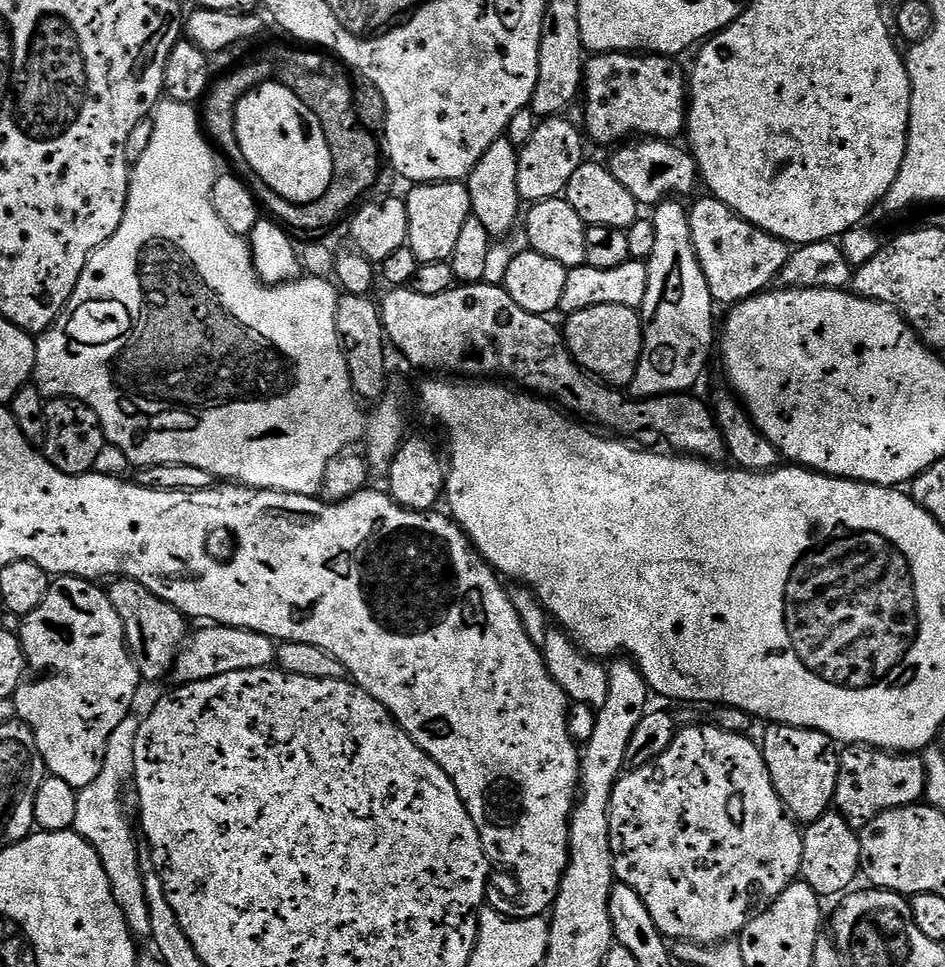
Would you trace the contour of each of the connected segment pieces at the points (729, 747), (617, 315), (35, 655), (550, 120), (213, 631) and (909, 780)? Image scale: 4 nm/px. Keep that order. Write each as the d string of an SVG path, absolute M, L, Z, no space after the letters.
M696 724L693 728L681 727L673 735L670 746L658 758L654 758L646 766L625 771L616 781L610 802L610 850L612 865L616 871L615 879L619 883L630 886L630 890L638 893L638 898L646 902L646 910L650 910L650 918L654 918L654 926L672 942L690 944L722 944L726 940L739 937L740 932L748 924L753 915L752 891L761 892L767 898L775 898L782 894L791 884L797 883L802 866L801 829L784 808L782 798L778 798L778 790L774 790L774 782L770 782L770 770L766 770L764 754L759 743L756 744L748 736L739 736L736 732L727 732L724 728L715 728L712 724Z
M603 304L573 312L565 320L568 321L562 324L564 341L570 354L586 371L614 388L623 389L631 383L644 345L644 326L637 309Z
M77 576L55 577L49 583L46 598L42 598L42 606L23 617L24 629L18 632L27 667L49 672L49 676L21 683L14 697L16 716L32 729L45 769L77 790L90 786L98 778L106 742L110 742L110 734L114 734L118 722L133 711L136 691L142 687L140 671L134 666L128 643L124 641L122 618L118 618L118 610L114 610L107 591L100 586Z
M558 115L541 119L536 125L534 134L530 134L530 138L519 149L518 194L521 201L529 205L537 204L539 200L563 197L568 191L570 178L574 178L574 170L578 170L578 166L585 163L585 133L564 119L568 118Z
M200 626L180 645L174 665L175 683L193 684L199 680L209 680L222 674L267 668L276 659L277 645L261 632L251 632L245 628L225 628L223 626Z
M849 744L840 752L834 808L854 829L865 828L883 812L921 803L927 790L928 775L919 755L885 752L868 744Z

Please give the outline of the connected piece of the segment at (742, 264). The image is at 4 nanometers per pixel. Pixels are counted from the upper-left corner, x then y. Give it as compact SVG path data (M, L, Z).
M708 194L705 197L688 208L690 238L694 242L702 274L706 274L713 301L717 305L731 306L765 291L771 285L768 283L779 277L782 266L786 266L790 248L785 241L743 220L715 196Z

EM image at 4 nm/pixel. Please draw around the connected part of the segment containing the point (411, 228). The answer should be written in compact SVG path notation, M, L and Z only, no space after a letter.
M443 180L440 184L418 184L409 189L404 200L408 215L407 248L414 250L414 258L418 258L421 264L451 261L462 226L472 215L467 183Z

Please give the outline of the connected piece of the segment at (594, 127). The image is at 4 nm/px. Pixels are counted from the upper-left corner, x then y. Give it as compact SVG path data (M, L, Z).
M601 52L589 55L582 83L583 127L587 135L600 144L612 145L632 137L675 141L676 135L679 132L681 135L686 128L686 72L676 63L671 56L655 54Z

